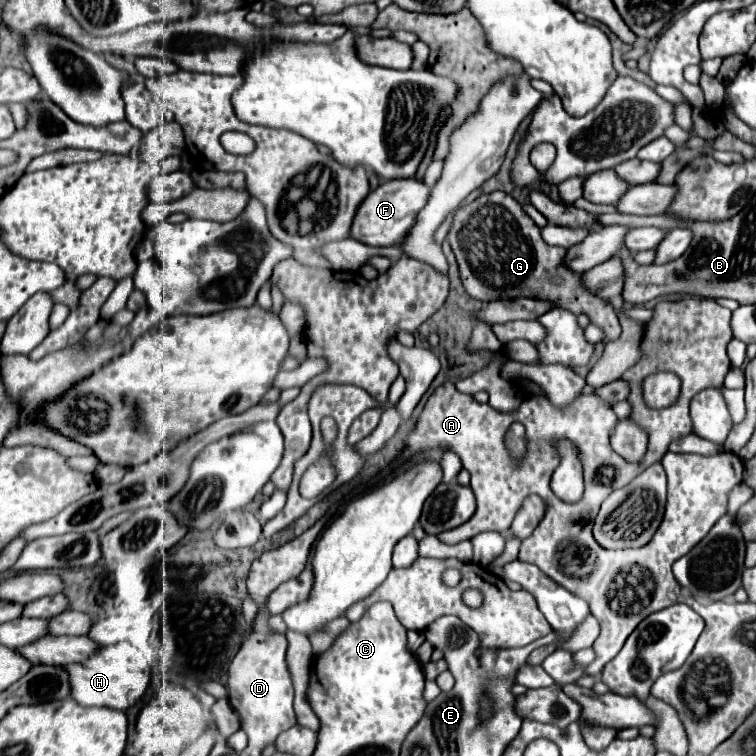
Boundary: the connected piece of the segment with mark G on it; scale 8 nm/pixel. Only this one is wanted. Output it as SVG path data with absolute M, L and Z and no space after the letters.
M500 190L482 194L456 210L446 240L456 256L462 286L472 298L482 302L518 296L544 300L576 316L586 314L590 324L604 332L606 342L620 336L620 322L612 306L582 288L580 274L570 272L562 262L566 254L564 248L548 246L540 236L540 228L510 194Z

